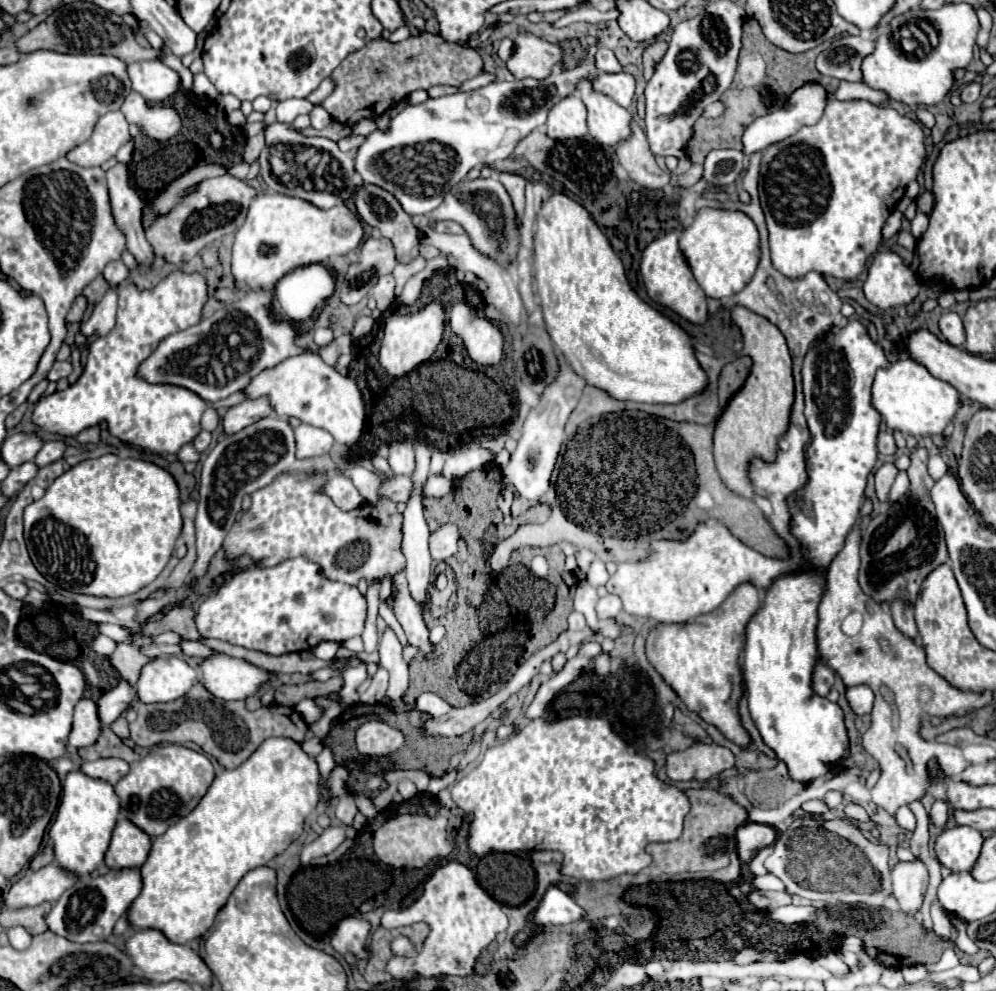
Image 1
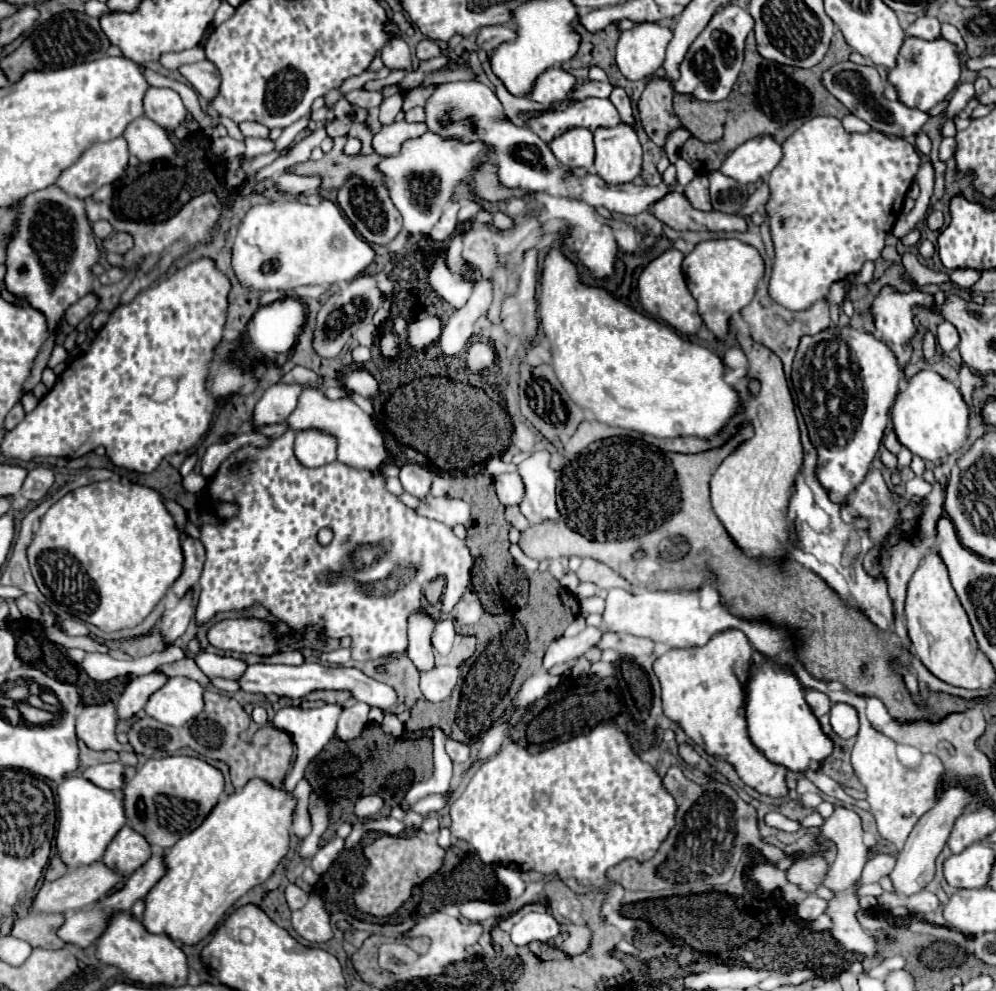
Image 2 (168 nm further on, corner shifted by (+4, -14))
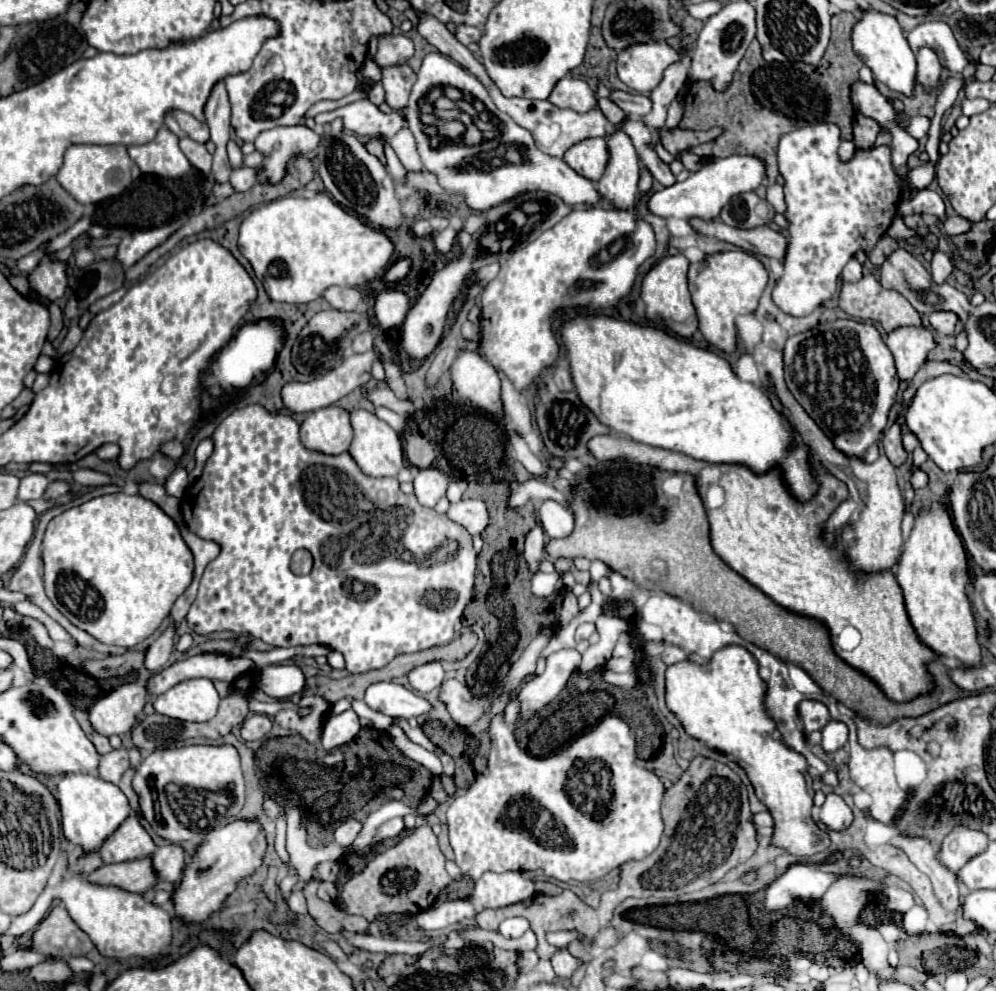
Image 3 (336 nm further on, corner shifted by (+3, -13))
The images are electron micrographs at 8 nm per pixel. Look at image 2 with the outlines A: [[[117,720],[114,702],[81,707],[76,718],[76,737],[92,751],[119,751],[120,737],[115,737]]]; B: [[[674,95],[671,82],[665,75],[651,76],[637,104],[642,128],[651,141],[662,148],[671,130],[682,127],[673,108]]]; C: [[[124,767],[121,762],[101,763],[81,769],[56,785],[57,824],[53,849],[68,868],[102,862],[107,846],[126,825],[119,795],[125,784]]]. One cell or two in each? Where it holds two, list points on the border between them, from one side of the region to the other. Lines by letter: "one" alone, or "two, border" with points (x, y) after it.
A: one
B: one
C: two, border (80, 772), (94, 784), (113, 790), (118, 794)

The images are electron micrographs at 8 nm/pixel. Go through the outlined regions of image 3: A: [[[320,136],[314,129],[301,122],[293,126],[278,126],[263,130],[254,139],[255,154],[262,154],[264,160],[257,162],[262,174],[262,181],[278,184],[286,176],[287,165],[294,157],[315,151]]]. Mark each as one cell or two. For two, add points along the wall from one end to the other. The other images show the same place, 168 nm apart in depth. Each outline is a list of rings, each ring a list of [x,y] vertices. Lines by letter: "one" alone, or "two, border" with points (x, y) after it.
A: one

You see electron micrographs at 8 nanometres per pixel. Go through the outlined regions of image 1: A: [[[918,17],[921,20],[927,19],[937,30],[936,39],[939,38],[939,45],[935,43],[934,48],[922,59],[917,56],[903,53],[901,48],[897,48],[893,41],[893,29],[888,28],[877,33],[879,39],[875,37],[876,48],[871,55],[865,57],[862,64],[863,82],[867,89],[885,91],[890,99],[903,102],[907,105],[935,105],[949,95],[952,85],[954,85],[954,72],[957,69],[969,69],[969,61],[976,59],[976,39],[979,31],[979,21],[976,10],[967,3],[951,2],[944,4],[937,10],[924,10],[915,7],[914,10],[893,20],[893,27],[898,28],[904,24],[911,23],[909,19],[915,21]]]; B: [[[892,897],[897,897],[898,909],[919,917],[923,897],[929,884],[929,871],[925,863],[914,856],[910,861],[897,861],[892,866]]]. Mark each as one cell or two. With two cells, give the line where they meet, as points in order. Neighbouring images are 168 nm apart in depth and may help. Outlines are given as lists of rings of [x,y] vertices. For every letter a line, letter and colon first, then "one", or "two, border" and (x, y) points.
A: one
B: one

